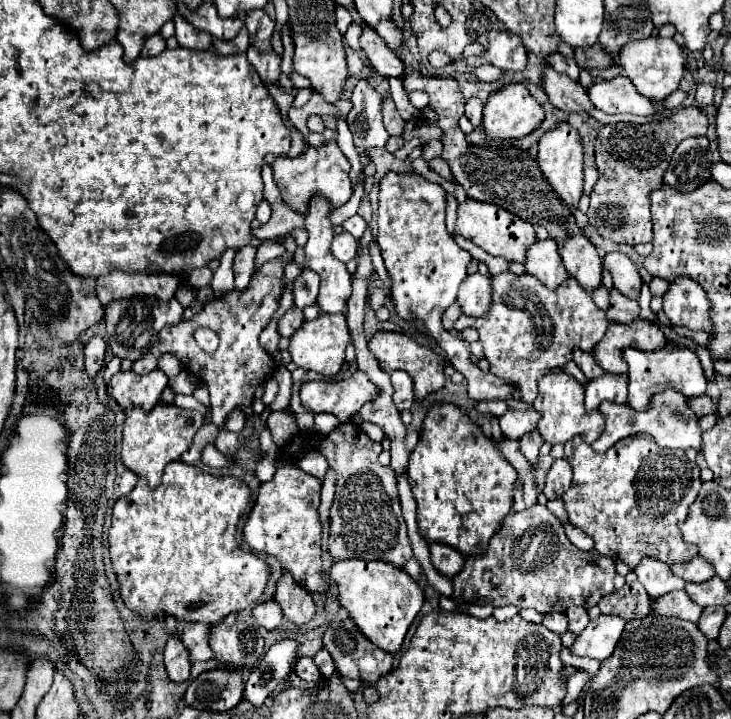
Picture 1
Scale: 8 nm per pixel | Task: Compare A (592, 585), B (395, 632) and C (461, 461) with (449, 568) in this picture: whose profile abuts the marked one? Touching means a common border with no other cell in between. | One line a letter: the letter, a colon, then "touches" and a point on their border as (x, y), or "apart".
A: touches (461, 569)
B: apart
C: touches (448, 546)

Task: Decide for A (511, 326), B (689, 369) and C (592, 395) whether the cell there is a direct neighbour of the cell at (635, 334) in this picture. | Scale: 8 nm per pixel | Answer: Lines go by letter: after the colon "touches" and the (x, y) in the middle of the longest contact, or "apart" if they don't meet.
A: touches (601, 337)
B: touches (640, 351)
C: touches (615, 374)

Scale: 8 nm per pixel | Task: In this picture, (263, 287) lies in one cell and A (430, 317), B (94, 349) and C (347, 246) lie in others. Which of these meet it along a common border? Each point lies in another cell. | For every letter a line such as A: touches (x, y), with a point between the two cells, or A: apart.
A: apart
B: apart
C: apart

